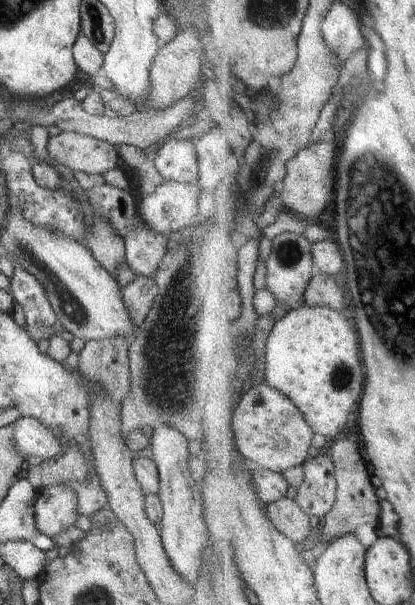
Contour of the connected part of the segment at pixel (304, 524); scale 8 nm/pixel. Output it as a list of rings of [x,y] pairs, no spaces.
[[[285,499],[267,504],[267,513],[284,536],[290,537],[295,543],[305,545],[305,539],[312,534],[310,514],[295,499]]]

